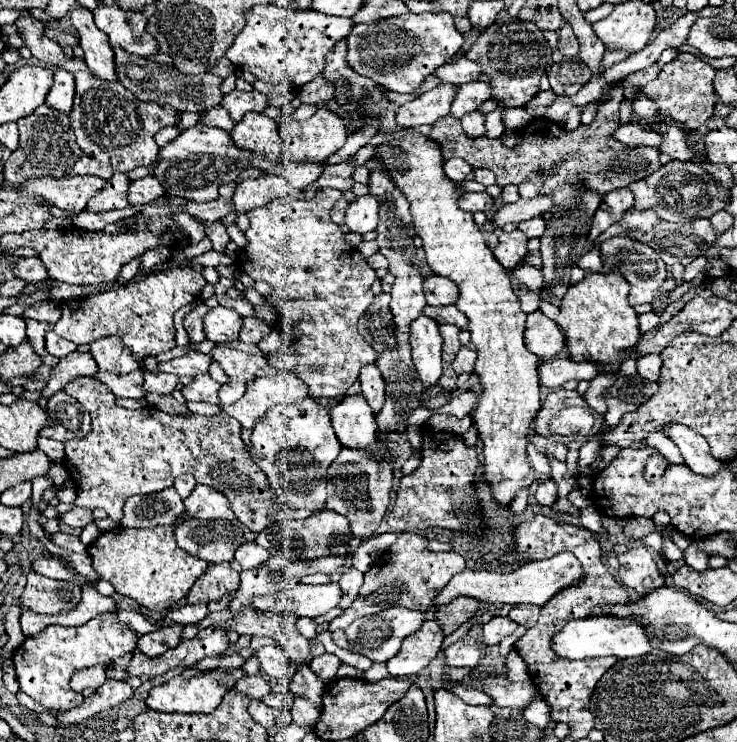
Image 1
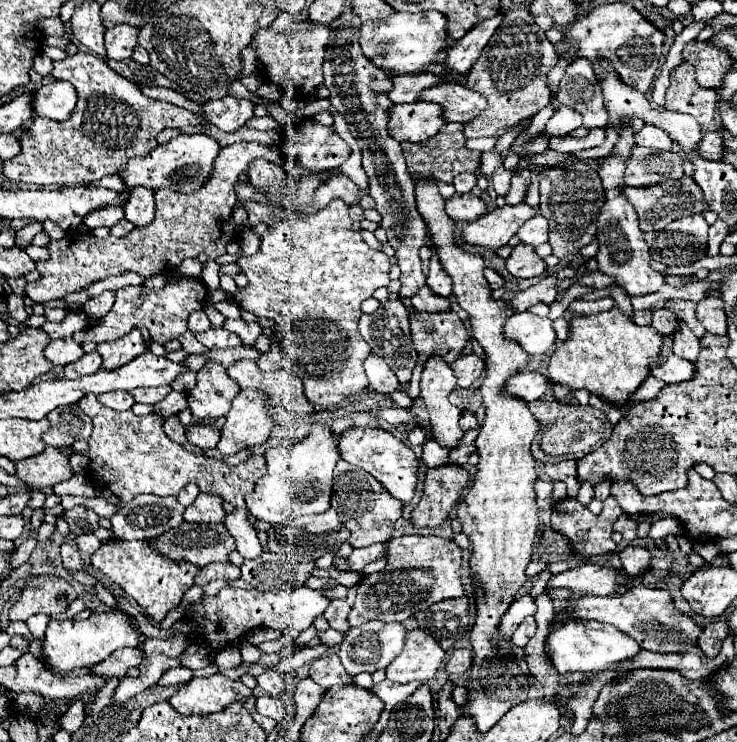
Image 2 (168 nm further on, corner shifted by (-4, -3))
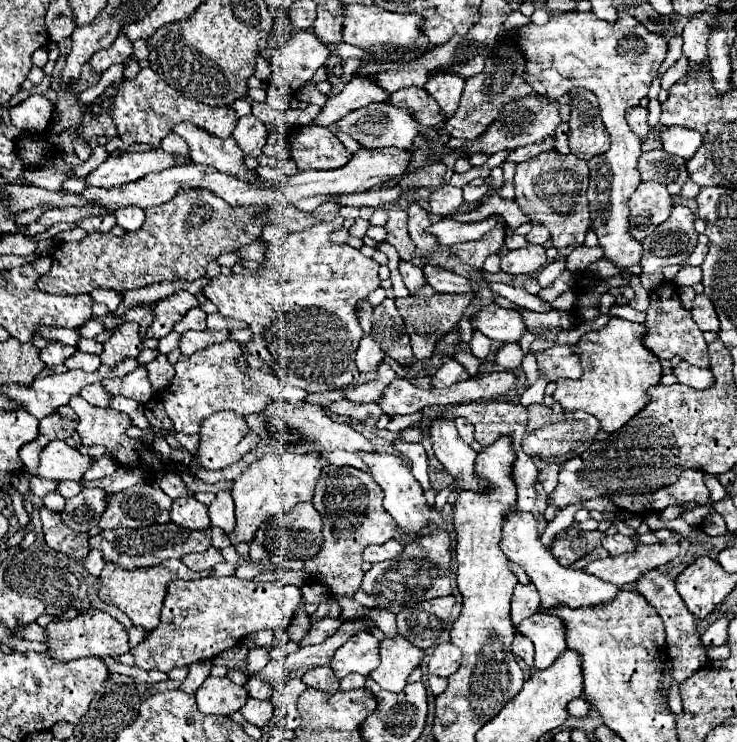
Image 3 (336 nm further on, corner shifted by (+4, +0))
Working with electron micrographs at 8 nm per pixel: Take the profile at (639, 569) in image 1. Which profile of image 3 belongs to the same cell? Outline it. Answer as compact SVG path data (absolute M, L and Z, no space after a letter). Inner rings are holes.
M615 534L615 536L605 536L601 540L601 546L611 554L611 556L619 556L619 554L625 554L625 552L633 552L635 550L635 540L633 538L627 538L623 534Z

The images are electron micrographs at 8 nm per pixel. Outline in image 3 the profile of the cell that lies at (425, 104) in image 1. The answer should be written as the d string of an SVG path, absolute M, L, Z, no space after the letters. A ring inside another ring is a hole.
M383 102L383 104L365 106L361 110L353 110L353 114L347 114L345 118L341 118L339 130L349 134L353 140L357 140L367 150L389 148L389 146L409 150L415 136L419 134L419 124L413 122L413 114L409 114L409 110L397 110L395 106L389 106Z

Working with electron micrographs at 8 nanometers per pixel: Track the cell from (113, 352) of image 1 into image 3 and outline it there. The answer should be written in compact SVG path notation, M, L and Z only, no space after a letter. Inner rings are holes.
M123 322L115 328L113 336L103 344L105 352L101 354L101 362L115 366L125 358L135 358L143 350L143 342L139 338L139 324Z

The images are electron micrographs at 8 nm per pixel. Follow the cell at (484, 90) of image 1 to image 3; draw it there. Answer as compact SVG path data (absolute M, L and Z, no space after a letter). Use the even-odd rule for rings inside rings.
M401 88L395 94L391 94L387 102L395 108L407 108L421 126L431 128L443 122L437 102L433 102L433 98L429 98L429 94L425 94L425 90L421 88Z

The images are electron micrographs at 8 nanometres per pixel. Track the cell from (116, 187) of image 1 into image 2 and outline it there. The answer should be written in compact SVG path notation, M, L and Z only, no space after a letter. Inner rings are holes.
M113 203L113 205L105 205L101 209L95 209L91 211L87 217L85 217L85 225L89 229L95 229L95 227L113 227L115 223L119 223L123 219L123 203Z

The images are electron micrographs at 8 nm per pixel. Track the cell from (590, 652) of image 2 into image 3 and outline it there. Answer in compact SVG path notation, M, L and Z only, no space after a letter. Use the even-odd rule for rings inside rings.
M535 612L533 616L519 622L517 632L529 638L535 646L535 668L551 666L567 648L565 644L565 626L559 618L551 614Z

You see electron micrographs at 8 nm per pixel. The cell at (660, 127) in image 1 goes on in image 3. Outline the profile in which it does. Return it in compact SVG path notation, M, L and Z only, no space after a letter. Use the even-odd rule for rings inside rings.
M633 106L625 112L627 124L639 138L647 138L651 134L651 128L647 124L647 108L645 106Z

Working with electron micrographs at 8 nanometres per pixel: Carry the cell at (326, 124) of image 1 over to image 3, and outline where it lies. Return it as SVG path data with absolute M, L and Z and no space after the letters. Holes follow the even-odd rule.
M301 126L291 136L293 160L299 170L335 170L353 156L329 128Z

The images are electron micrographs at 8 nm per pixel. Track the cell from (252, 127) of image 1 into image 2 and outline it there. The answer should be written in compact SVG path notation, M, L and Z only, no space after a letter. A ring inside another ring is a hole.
M239 141L221 149L215 161L213 177L197 193L183 195L171 189L159 189L155 193L155 219L145 227L135 227L127 237L111 235L107 239L99 239L93 233L69 233L59 241L49 241L47 249L51 257L36 263L41 279L27 282L25 295L33 301L45 303L123 271L135 271L143 277L151 277L167 269L177 269L183 259L197 257L199 253L207 253L209 259L223 255L225 245L237 237L231 217L231 209L235 205L235 185L239 175L249 173L251 163L257 159L265 159L275 165L283 163L283 155L275 153L275 147L257 141Z

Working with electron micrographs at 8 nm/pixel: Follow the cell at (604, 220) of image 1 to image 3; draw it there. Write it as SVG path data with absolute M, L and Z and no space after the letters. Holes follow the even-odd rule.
M555 260L555 262L551 262L545 270L539 272L539 276L537 276L539 286L541 286L541 288L549 288L549 286L555 282L555 278L559 276L559 272L563 272L563 270L565 270L565 260Z

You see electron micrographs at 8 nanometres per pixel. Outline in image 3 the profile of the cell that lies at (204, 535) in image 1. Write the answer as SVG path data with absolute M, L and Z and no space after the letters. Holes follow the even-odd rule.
M173 522L169 524L153 524L147 528L113 528L113 530L103 530L101 534L93 536L89 540L91 550L101 550L107 562L113 562L121 566L123 570L133 570L133 568L147 568L147 566L157 566L163 560L177 558L181 560L183 554L189 552L205 552L211 544L211 530L183 530L175 526Z

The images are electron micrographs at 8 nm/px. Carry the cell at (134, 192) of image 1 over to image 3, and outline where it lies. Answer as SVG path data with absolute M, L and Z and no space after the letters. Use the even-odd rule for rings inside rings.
M127 206L115 212L117 218L117 226L121 226L125 232L135 232L141 228L143 220L145 220L145 212L137 206Z

